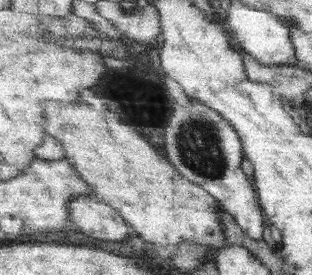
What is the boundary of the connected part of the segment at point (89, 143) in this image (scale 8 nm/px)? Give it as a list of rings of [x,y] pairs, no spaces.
[[[50,102],[48,106],[46,106],[46,118],[48,118],[48,128],[50,128],[49,134],[55,137],[58,137],[58,140],[62,141],[62,144],[65,144],[65,152],[68,159],[72,161],[72,164],[75,164],[75,167],[78,169],[78,172],[82,175],[82,178],[85,178],[90,184],[90,188],[94,190],[93,197],[76,197],[74,201],[71,202],[71,220],[74,220],[73,224],[78,224],[78,226],[74,226],[75,230],[78,232],[84,232],[84,234],[88,234],[88,236],[92,236],[92,238],[100,238],[100,240],[108,240],[108,242],[124,242],[124,240],[128,241],[130,239],[130,234],[133,230],[137,231],[137,234],[143,238],[146,244],[163,244],[163,245],[176,245],[182,242],[191,242],[197,241],[198,244],[204,244],[206,246],[211,246],[214,250],[220,249],[224,246],[225,234],[223,231],[223,226],[221,222],[217,219],[219,218],[219,210],[221,210],[220,203],[204,188],[201,188],[200,185],[194,184],[194,181],[188,180],[186,177],[183,177],[181,173],[177,171],[177,168],[174,168],[173,165],[169,163],[169,160],[166,158],[162,158],[144,138],[142,138],[142,133],[138,128],[132,128],[124,118],[122,118],[122,114],[118,114],[118,112],[110,112],[108,110],[107,113],[102,116],[102,112],[100,110],[96,110],[94,106],[86,103],[86,102],[75,102],[74,104],[67,104],[66,102]]]

